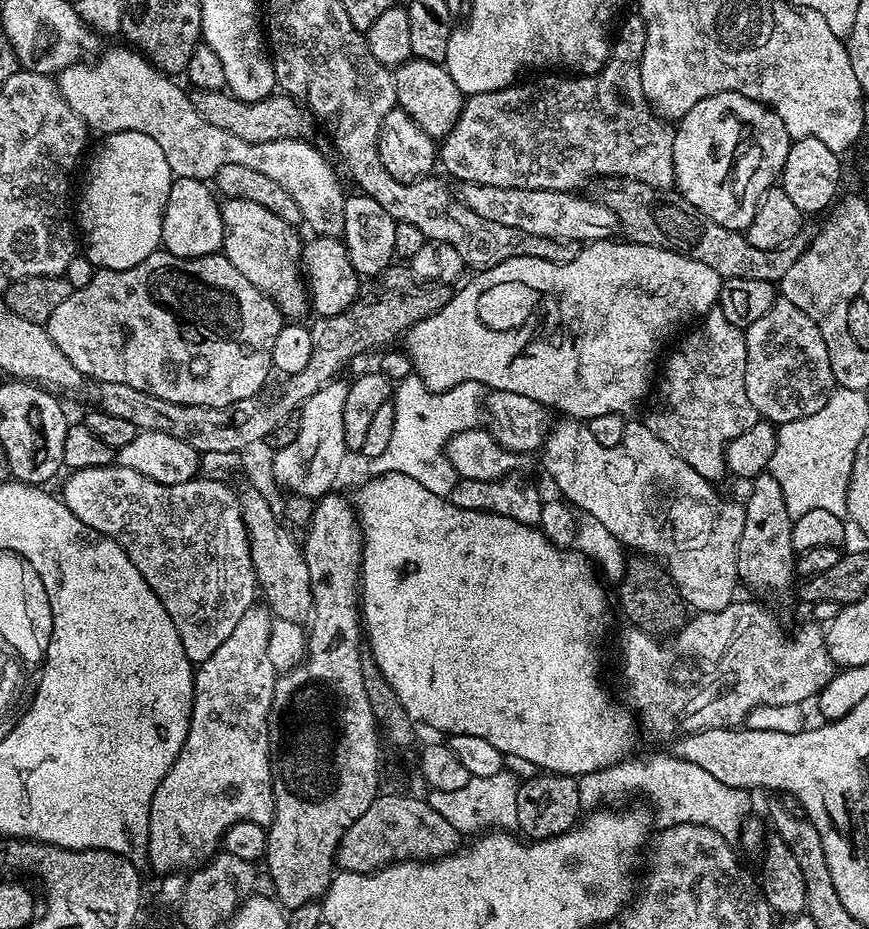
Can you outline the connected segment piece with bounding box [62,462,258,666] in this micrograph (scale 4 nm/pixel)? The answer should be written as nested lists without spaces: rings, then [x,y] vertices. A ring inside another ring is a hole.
[[[118,462],[101,468],[72,470],[67,475],[62,491],[64,505],[88,528],[109,536],[126,550],[130,562],[138,566],[138,574],[146,578],[150,590],[158,594],[166,614],[170,614],[188,659],[196,666],[206,662],[206,658],[230,638],[242,614],[258,600],[256,571],[239,495],[232,493],[223,479],[197,478],[181,484],[163,484],[138,474],[138,470],[123,468]]]

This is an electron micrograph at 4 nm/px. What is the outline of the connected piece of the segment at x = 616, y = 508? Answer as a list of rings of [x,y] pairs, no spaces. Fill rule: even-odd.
[[[564,418],[561,421],[557,428],[555,425],[548,435],[545,436],[542,445],[544,468],[548,471],[549,478],[556,483],[557,490],[561,492],[559,495],[573,509],[598,518],[598,522],[602,522],[602,526],[606,526],[606,530],[610,530],[610,534],[614,534],[614,538],[620,541],[625,549],[631,550],[633,548],[636,551],[633,553],[643,554],[645,557],[651,558],[657,564],[663,566],[670,574],[670,578],[678,586],[678,590],[689,609],[696,612],[713,612],[714,610],[722,610],[726,605],[733,603],[734,597],[737,595],[737,593],[735,594],[736,588],[738,589],[738,538],[742,538],[742,526],[746,523],[743,503],[739,499],[737,501],[727,500],[726,497],[719,496],[716,493],[717,485],[713,481],[702,478],[702,474],[698,474],[698,470],[694,470],[694,466],[690,466],[685,460],[678,458],[678,454],[674,454],[674,450],[670,450],[670,446],[666,446],[666,442],[662,442],[662,438],[658,438],[650,431],[647,423],[640,422],[640,424],[634,424],[634,422],[628,422],[620,443],[607,448],[606,446],[599,445],[594,440],[594,436],[588,429],[587,423],[571,418]]]

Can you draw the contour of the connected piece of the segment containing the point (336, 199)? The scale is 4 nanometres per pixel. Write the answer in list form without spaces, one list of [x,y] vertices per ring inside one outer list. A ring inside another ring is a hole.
[[[131,47],[112,48],[101,51],[91,62],[72,64],[58,74],[58,83],[62,98],[74,110],[74,114],[82,117],[88,123],[93,133],[107,134],[110,132],[125,132],[134,130],[154,138],[158,146],[166,154],[166,162],[170,162],[173,177],[194,178],[205,182],[211,181],[222,170],[222,166],[247,166],[250,170],[258,170],[258,174],[266,174],[266,178],[274,178],[294,202],[298,202],[303,223],[309,224],[311,230],[318,236],[343,237],[346,214],[344,213],[344,198],[346,189],[340,185],[332,164],[310,144],[307,139],[282,140],[274,142],[244,142],[234,134],[227,133],[212,126],[202,118],[202,114],[191,104],[187,91],[175,84],[171,75],[165,74],[145,58],[140,52]]]

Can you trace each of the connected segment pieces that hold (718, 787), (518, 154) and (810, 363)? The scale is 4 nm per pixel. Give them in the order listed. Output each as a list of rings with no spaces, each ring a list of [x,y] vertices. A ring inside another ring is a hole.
[[[675,754],[656,756],[652,761],[636,759],[625,758],[618,764],[579,777],[578,798],[581,809],[596,810],[603,805],[600,804],[603,800],[616,800],[627,792],[641,792],[652,803],[651,811],[660,828],[669,828],[675,824],[706,826],[722,834],[726,841],[739,841],[743,824],[750,816],[749,793],[745,789],[726,786],[718,782],[714,774],[706,774],[702,766],[694,766],[694,762],[681,760]]]
[[[633,14],[628,21],[620,28],[620,33],[615,33],[610,44],[610,55],[599,74],[595,76],[581,76],[579,74],[544,74],[541,80],[536,80],[533,84],[523,84],[517,82],[502,90],[494,90],[486,94],[474,94],[467,97],[464,107],[460,109],[460,116],[456,119],[456,124],[450,130],[450,134],[445,136],[438,148],[438,160],[450,175],[460,184],[481,184],[482,186],[502,186],[503,188],[529,188],[530,190],[554,190],[555,192],[571,192],[579,189],[579,184],[583,182],[584,176],[593,172],[596,176],[603,178],[623,178],[625,180],[637,180],[646,182],[655,188],[671,189],[676,182],[674,174],[674,128],[671,123],[665,122],[661,117],[652,111],[642,90],[640,81],[640,59],[646,46],[646,30],[644,29],[644,18],[639,14]]]
[[[783,298],[777,299],[776,304],[770,306],[770,310],[766,310],[766,314],[762,314],[762,318],[758,318],[758,322],[748,325],[744,337],[746,338],[746,398],[750,398],[750,406],[754,406],[757,417],[763,418],[773,426],[779,426],[794,422],[796,419],[806,418],[822,409],[836,383],[834,374],[830,370],[830,354],[826,354],[826,342],[822,342],[822,334],[818,330],[818,326],[814,326],[814,322],[809,316],[802,314],[802,310],[798,310],[798,306],[794,306],[794,302]]]

